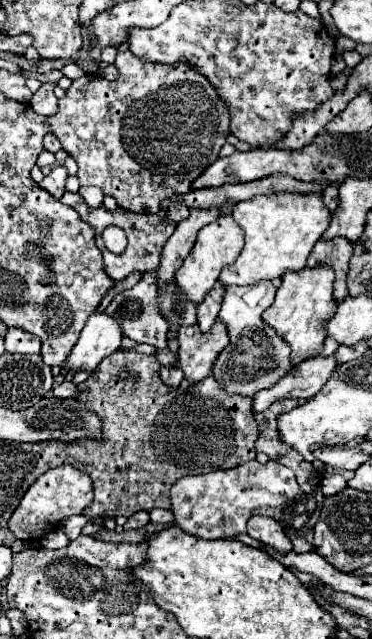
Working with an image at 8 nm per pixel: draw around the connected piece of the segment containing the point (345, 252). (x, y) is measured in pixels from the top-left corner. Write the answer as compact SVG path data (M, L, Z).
M335 237L335 241L319 239L307 259L307 267L315 267L317 263L327 263L335 269L335 299L337 301L343 301L347 297L345 277L347 277L351 253L353 253L353 245L351 241L343 237Z

